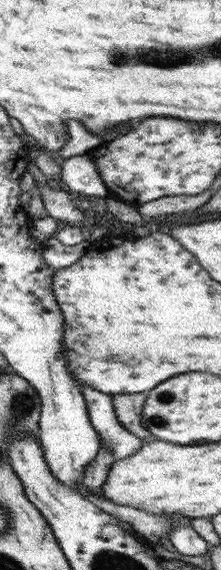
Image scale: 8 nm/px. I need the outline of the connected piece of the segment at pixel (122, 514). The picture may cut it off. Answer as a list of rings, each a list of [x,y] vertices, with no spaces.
[[[83,482],[76,484],[79,493],[88,497],[88,501],[102,509],[105,513],[121,519],[128,525],[141,533],[148,542],[159,543],[159,538],[168,537],[168,532],[172,529],[172,520],[168,515],[147,514],[147,511],[138,509],[127,504],[115,504],[102,496],[95,496],[84,486]]]

